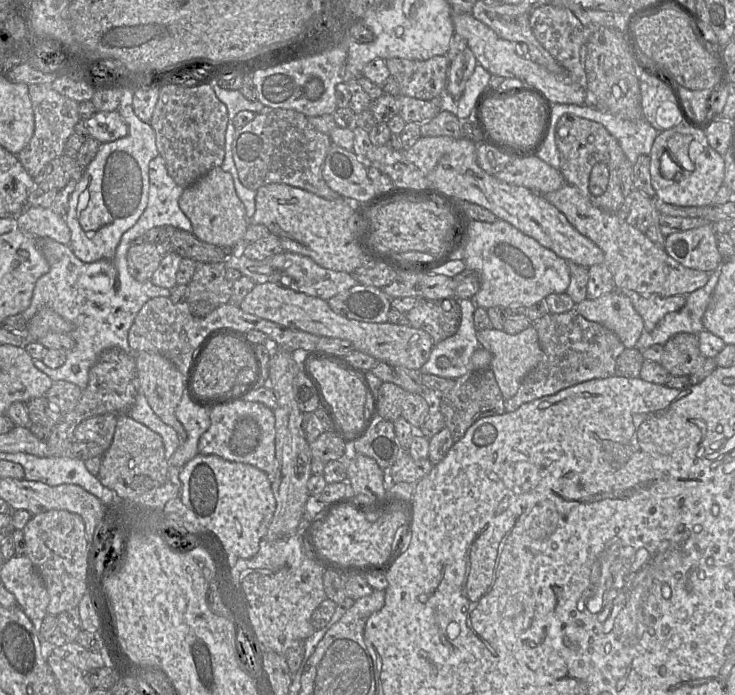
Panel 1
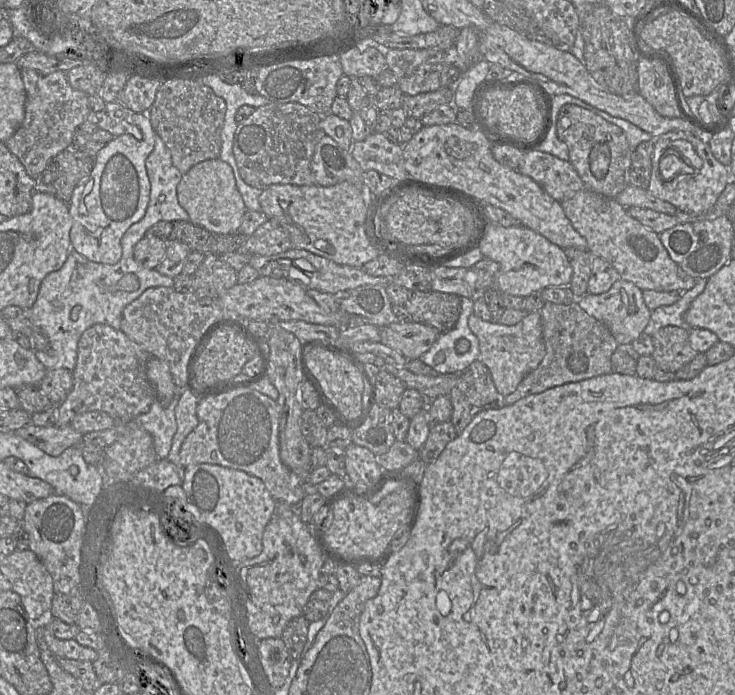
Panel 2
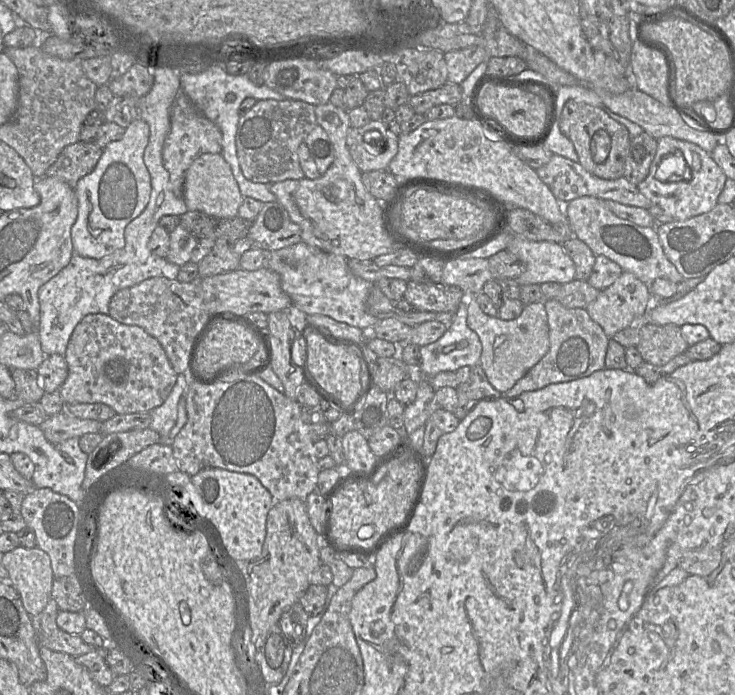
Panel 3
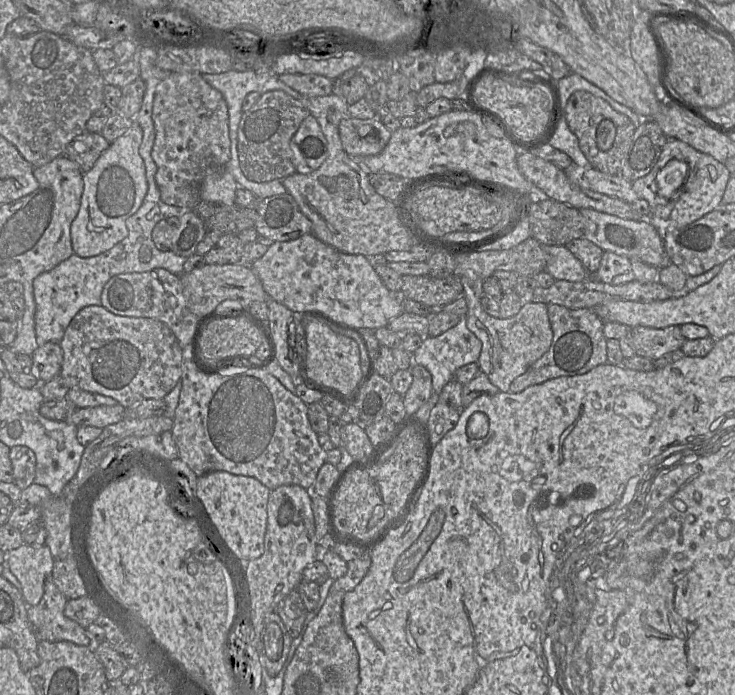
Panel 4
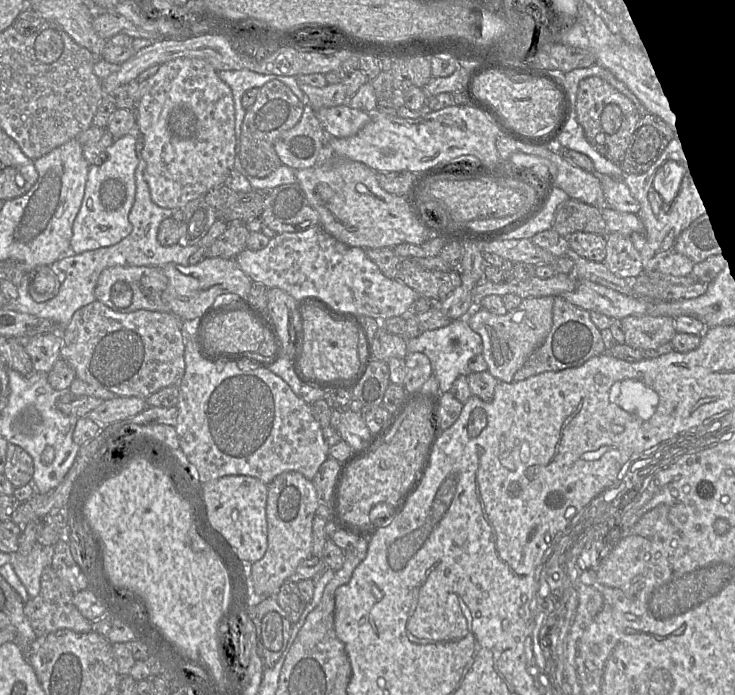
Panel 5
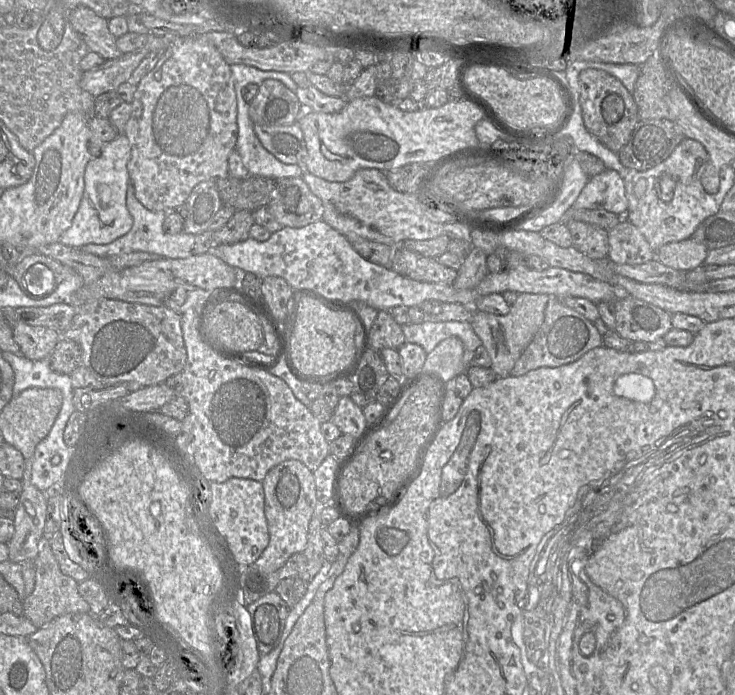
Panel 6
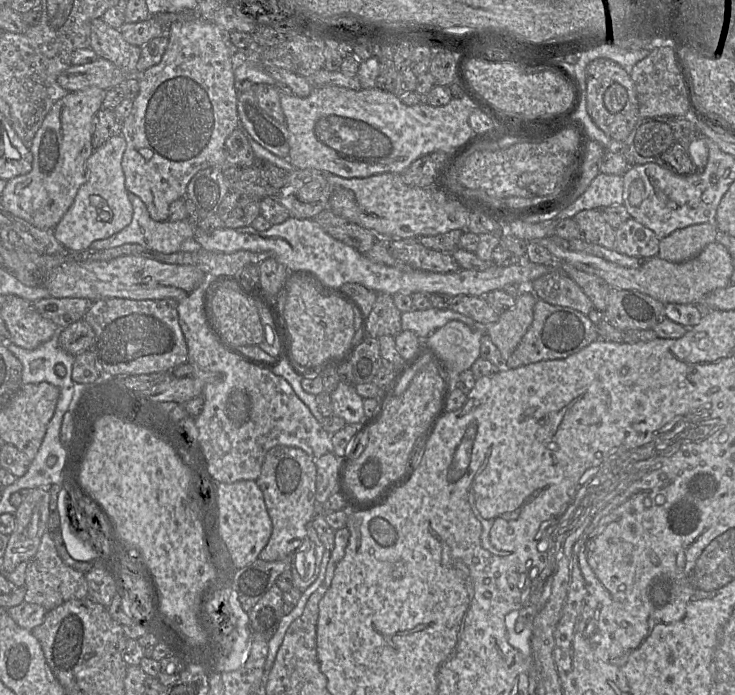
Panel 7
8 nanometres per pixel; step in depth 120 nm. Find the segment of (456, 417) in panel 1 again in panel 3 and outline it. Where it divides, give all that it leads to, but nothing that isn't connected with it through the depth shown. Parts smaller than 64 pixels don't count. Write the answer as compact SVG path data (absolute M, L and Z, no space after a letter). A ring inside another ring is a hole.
M480 365L471 367L469 378L457 388L458 406L455 415L462 420L480 401L496 400L502 396L488 381Z

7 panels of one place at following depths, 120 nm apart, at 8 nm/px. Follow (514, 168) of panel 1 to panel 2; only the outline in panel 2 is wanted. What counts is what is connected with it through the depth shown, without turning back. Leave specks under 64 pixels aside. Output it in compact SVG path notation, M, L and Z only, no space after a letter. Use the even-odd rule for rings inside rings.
M538 149L524 152L517 170L536 181L553 199L560 203L572 197L577 191L586 189L569 161Z

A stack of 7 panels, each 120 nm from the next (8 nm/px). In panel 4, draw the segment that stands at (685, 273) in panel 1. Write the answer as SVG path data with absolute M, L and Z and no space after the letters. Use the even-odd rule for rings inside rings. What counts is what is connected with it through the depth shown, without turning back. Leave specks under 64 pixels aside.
M590 208L579 210L585 220L584 238L593 242L603 251L610 251L628 258L638 258L657 268L664 268L671 264L663 238L648 220L623 219Z

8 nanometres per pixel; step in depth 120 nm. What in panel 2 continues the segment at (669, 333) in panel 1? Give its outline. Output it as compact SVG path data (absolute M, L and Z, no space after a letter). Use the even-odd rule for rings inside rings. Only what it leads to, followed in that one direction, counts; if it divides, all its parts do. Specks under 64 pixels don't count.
M696 279L696 284L684 292L679 300L672 305L661 306L651 311L649 322L643 333L652 336L665 326L686 327L684 315L693 300L703 292L707 279Z

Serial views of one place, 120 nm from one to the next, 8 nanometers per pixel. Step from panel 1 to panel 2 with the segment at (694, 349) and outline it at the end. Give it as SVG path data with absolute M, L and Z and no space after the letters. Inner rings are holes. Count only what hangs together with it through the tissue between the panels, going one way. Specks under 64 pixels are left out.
M665 326L651 337L654 347L651 357L661 370L677 372L697 354L690 345L686 327Z

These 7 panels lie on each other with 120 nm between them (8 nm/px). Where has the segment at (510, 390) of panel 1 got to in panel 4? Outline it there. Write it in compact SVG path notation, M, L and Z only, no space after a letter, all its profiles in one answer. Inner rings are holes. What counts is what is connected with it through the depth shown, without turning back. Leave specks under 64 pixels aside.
M473 270L460 276L463 297L467 303L466 326L481 341L482 347L477 364L489 381L499 391L509 392L512 381L523 374L535 361L546 353L553 340L547 304L524 302L512 317L501 319L487 314L481 306L483 281Z

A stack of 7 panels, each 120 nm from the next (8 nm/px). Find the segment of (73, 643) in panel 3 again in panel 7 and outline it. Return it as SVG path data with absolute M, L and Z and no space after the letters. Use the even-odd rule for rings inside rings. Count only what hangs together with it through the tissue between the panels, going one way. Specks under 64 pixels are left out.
M47 531L41 538L35 556L27 563L24 586L26 588L24 601L40 605L46 611L50 611L68 600L85 599L88 597L85 574L63 562L56 550L51 534Z

